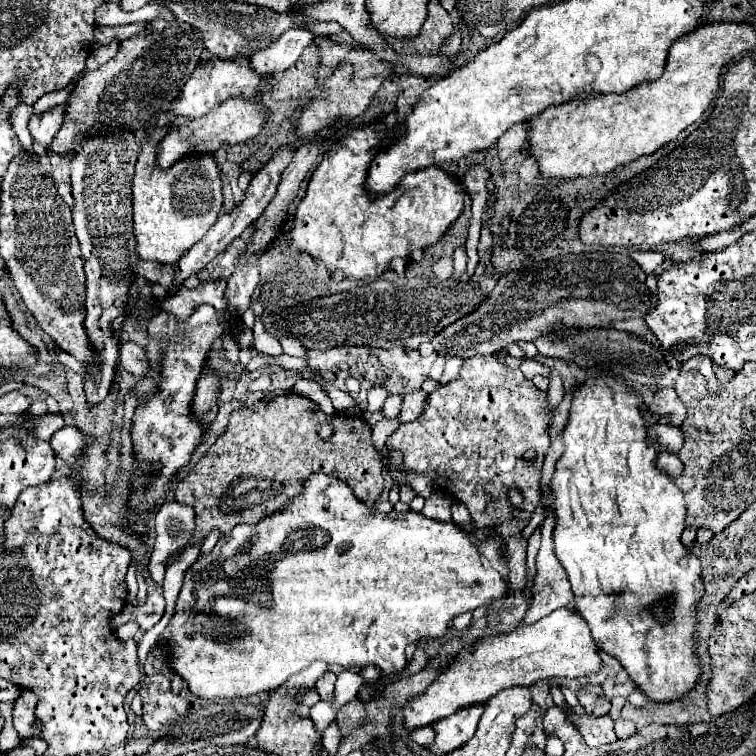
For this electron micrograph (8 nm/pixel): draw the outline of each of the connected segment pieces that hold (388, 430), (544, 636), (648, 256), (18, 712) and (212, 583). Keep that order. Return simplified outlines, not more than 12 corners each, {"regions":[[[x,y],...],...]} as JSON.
{"regions":[[[380,420],[372,430],[372,446],[383,467],[386,440],[398,430],[400,420]],[[558,608],[478,638],[402,710],[408,730],[512,686],[600,668],[584,618]],[[632,252],[632,260],[646,272],[654,272],[664,256],[658,252]],[[22,688],[12,718],[20,738],[34,738],[38,698]],[[316,472],[186,570],[194,696],[378,666],[508,596],[492,532]]]}

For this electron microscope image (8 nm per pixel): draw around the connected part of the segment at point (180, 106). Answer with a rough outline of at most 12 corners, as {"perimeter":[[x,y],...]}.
{"perimeter":[[208,60],[168,114],[200,118],[260,82],[248,60]]}

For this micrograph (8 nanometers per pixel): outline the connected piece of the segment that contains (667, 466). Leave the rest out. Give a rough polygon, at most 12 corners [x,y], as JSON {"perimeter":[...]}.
{"perimeter":[[660,452],[660,468],[670,478],[682,472],[680,458],[670,452]]}

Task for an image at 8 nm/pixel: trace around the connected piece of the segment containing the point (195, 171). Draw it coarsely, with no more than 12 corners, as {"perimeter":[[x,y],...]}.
{"perimeter":[[142,140],[132,180],[136,252],[176,264],[218,220],[214,156],[156,166]]}

